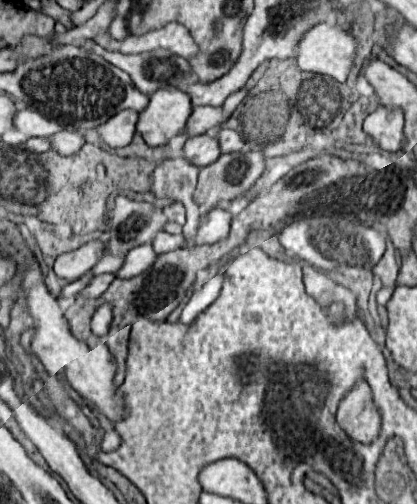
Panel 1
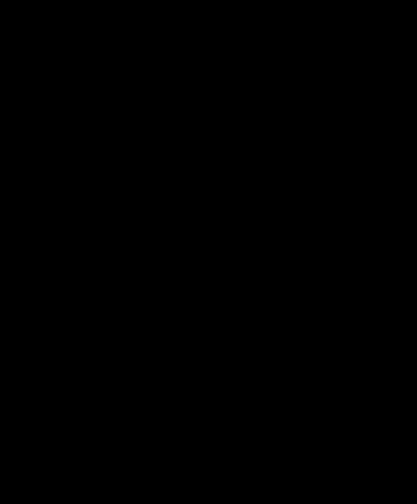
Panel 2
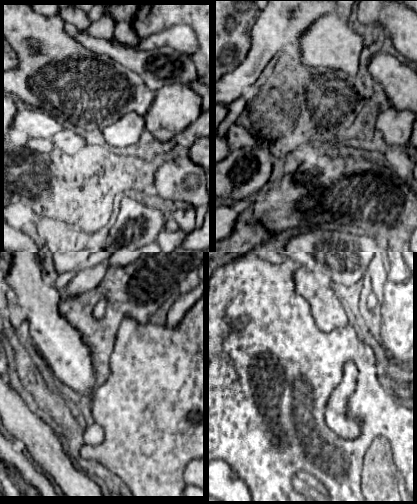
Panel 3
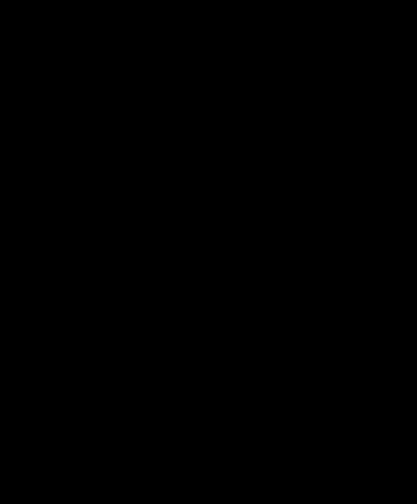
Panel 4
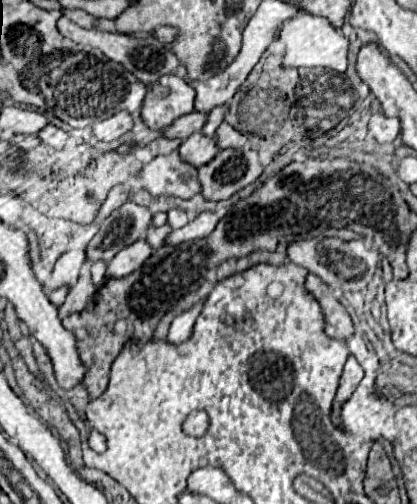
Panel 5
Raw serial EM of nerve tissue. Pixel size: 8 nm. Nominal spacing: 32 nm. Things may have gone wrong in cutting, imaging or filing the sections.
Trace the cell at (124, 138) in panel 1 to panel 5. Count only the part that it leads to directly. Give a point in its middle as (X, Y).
(111, 130)

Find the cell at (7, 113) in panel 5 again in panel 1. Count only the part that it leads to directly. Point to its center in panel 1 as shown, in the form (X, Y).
(31, 121)

